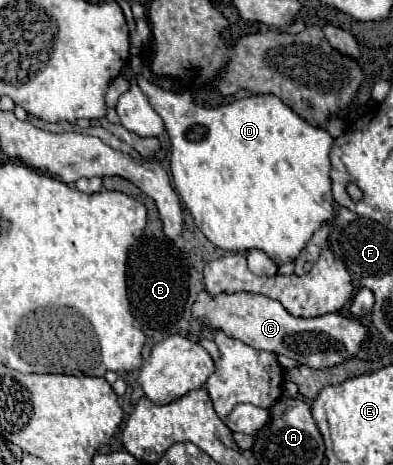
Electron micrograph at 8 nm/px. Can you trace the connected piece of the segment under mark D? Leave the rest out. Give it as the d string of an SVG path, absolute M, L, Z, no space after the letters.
M138 53L130 55L130 67L142 93L150 99L154 111L162 117L166 133L170 135L172 155L170 171L184 205L192 213L196 227L224 251L260 249L276 263L296 259L304 243L312 237L316 227L332 219L334 201L330 191L330 147L332 137L326 129L312 127L286 107L276 95L250 95L220 107L196 105L190 93L166 91L142 77L142 59Z

